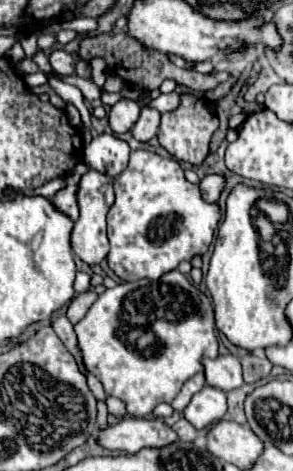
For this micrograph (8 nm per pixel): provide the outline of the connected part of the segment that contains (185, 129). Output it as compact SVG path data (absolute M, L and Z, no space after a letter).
M180 94L180 104L176 110L162 114L158 142L164 150L168 150L176 160L188 162L192 166L200 166L210 154L210 138L218 130L218 116L212 112L210 104L202 102L194 94Z

